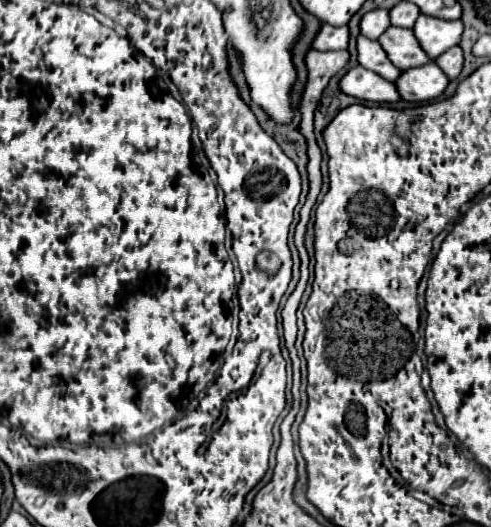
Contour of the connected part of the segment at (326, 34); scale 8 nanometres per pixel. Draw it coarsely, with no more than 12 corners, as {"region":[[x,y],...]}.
{"region":[[322,23],[312,49],[348,47],[348,27]]}

